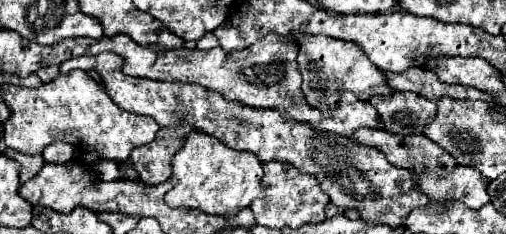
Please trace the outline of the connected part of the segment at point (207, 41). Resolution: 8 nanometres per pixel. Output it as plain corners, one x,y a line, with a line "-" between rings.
210,32
210,34
202,36
198,42
186,42
184,46
186,46
186,48
192,48
192,50
210,50
210,48
218,46
218,38

